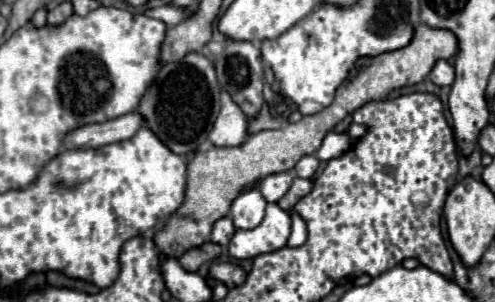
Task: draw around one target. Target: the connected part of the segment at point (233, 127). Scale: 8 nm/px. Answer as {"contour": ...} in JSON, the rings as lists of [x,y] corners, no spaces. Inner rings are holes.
{"contour":[[[226,90],[220,94],[220,106],[208,138],[214,146],[240,146],[248,136],[248,118]]]}

